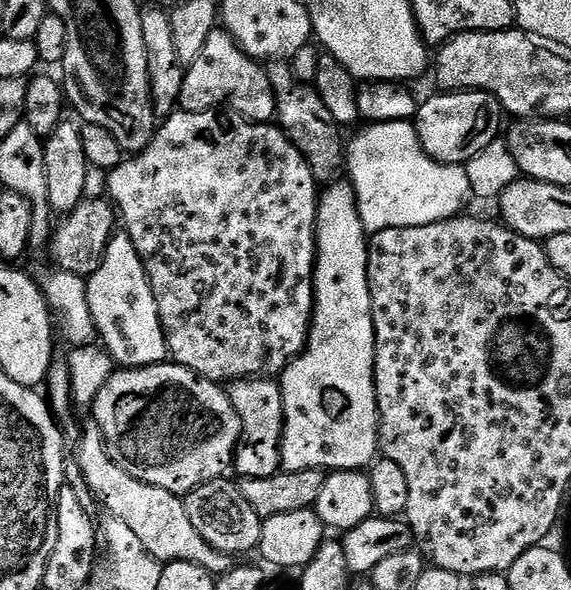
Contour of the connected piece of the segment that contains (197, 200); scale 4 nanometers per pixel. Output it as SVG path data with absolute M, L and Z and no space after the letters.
M175 110L157 125L152 142L143 152L131 155L109 169L106 190L124 225L125 235L132 238L146 267L150 285L156 294L162 329L166 332L166 347L173 363L183 364L205 380L215 382L274 378L305 350L306 339L310 336L310 320L314 316L314 227L320 188L315 181L314 171L281 128L270 122L247 120L233 110Z

